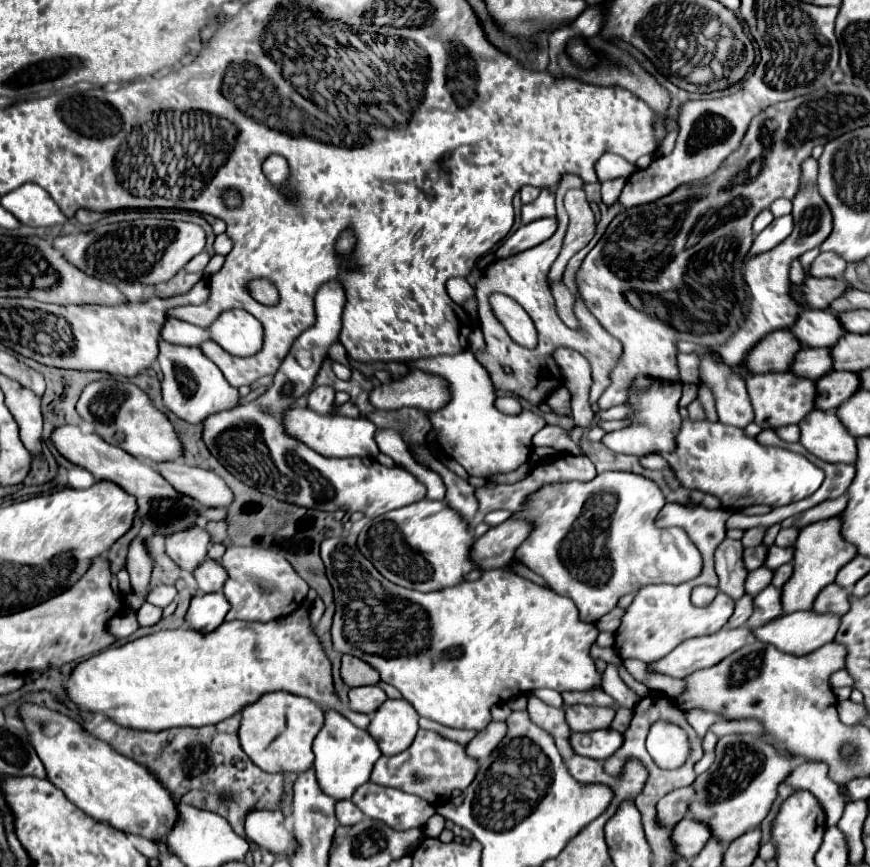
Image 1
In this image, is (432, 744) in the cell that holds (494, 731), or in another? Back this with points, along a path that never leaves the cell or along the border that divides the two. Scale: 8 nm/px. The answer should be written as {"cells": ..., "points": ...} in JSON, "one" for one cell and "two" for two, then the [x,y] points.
{"cells":"two","points":[[465,746],[466,754],[469,755],[469,757],[476,759],[479,763]]}

